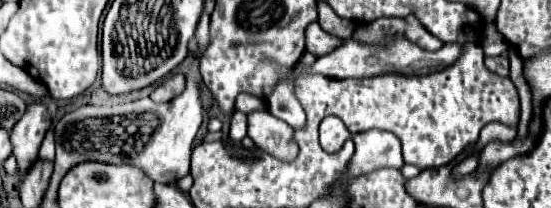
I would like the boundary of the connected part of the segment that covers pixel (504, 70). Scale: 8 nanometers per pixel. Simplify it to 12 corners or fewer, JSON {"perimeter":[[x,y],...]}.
{"perimeter":[[487,57],[485,65],[499,77],[509,77],[509,59]]}

